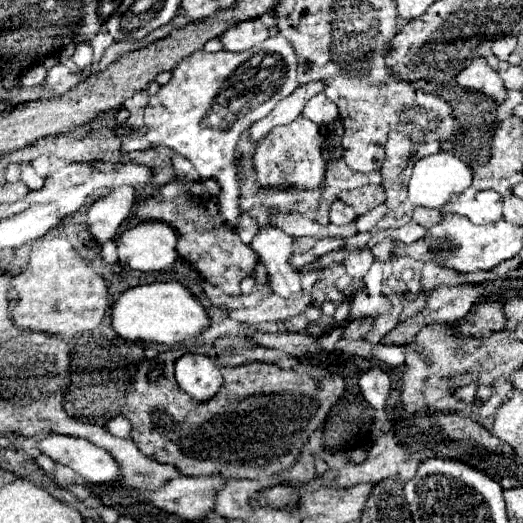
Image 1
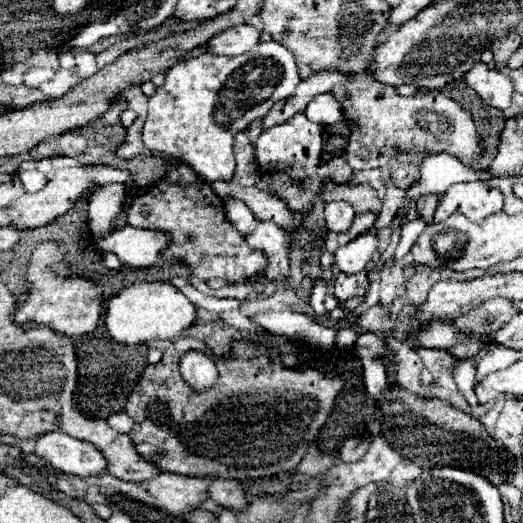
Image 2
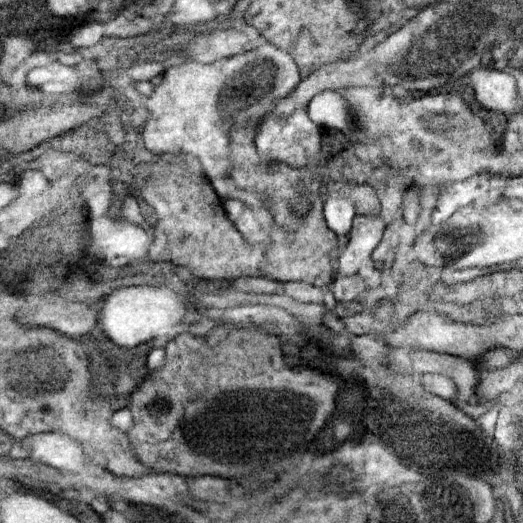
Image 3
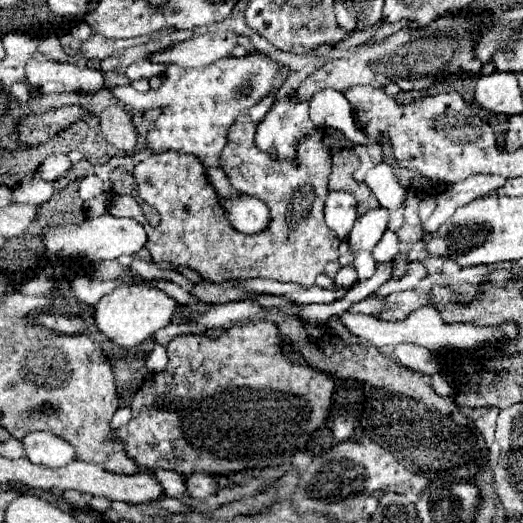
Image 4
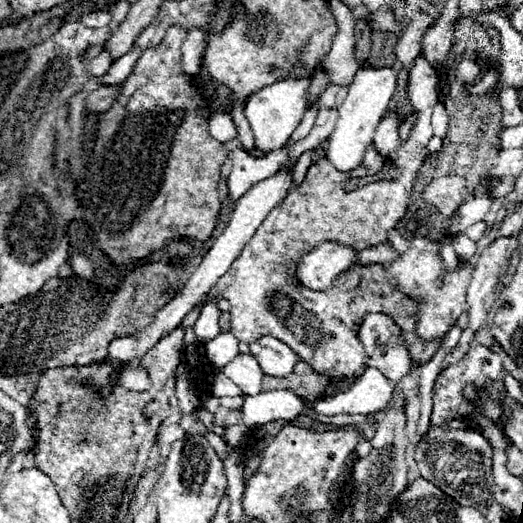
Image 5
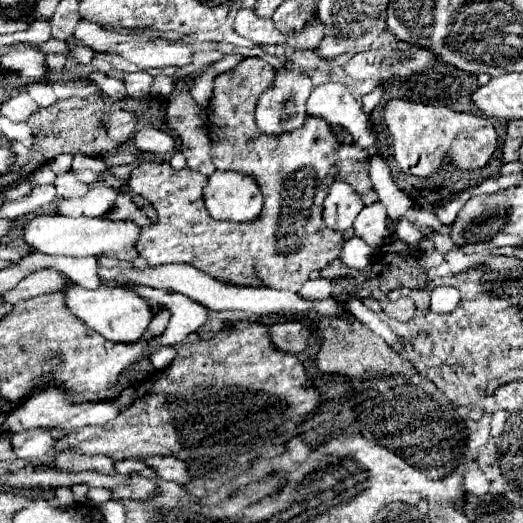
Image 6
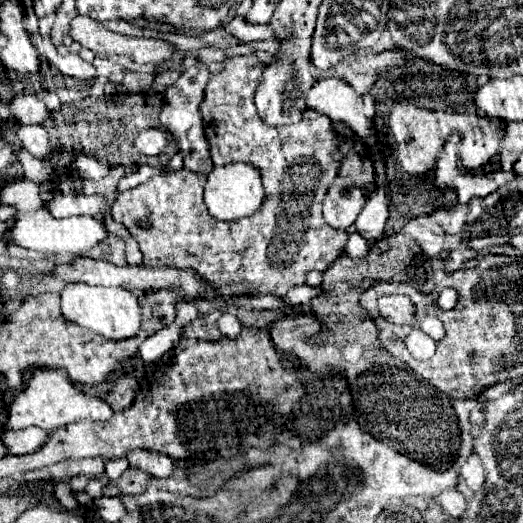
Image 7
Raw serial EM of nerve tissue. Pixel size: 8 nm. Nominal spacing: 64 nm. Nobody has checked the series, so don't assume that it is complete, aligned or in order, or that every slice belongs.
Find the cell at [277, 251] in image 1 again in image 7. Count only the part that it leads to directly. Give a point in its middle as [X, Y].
[233, 192]

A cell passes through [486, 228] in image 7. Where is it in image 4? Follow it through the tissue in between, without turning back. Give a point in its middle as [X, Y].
[494, 228]

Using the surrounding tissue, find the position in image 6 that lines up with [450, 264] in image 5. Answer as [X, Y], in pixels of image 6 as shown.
[180, 91]

